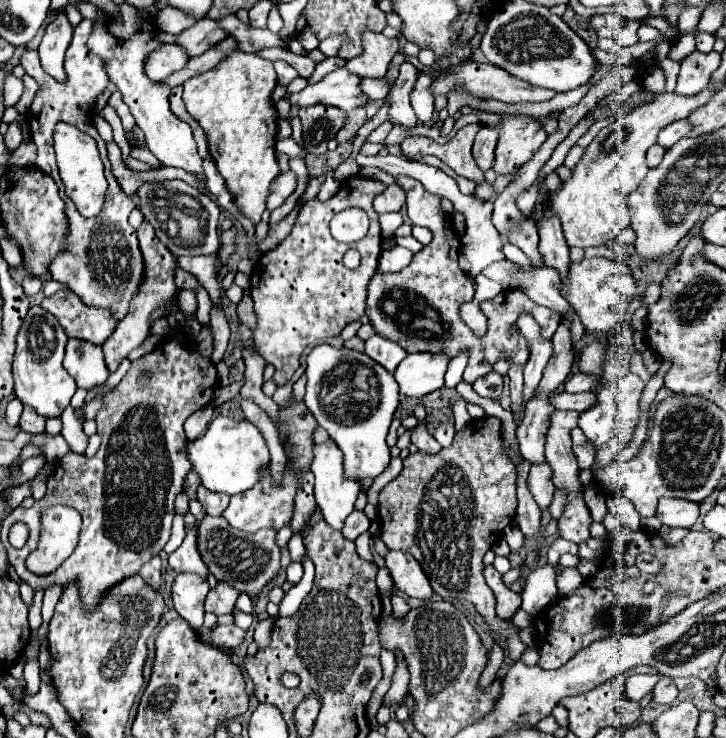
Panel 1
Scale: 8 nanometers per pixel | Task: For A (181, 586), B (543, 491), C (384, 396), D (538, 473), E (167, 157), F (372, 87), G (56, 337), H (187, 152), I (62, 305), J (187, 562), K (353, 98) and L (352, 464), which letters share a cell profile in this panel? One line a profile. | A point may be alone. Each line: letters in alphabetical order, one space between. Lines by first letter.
A
B D
C L
E H
F
G
I
J
K

